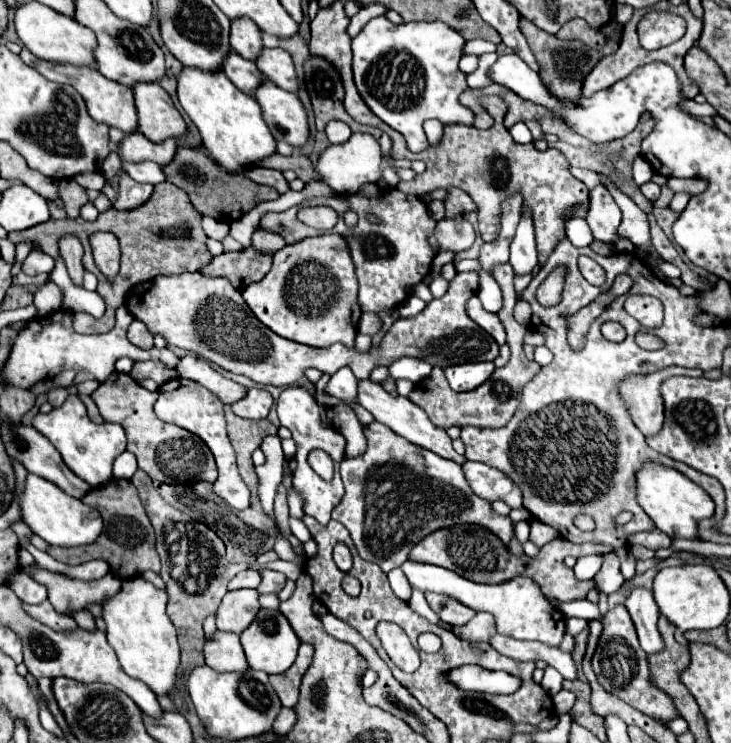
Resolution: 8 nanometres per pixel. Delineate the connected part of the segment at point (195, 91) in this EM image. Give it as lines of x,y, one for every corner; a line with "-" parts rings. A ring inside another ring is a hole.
183,67
181,75
177,77
177,97
189,119
199,129
205,151
227,173
245,171
249,165
255,165
277,151
277,141
263,121
259,103
239,91
223,75
223,71
209,73
193,67

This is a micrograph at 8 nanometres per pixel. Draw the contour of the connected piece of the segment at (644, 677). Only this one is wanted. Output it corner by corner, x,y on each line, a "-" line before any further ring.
617,605
613,611
607,611
605,619
603,619
603,627
605,627
603,635
601,635
597,651
593,655
593,671
597,675
597,681
603,685
603,689
607,693
617,695
625,703
629,703
633,709
649,715
651,719
655,719
657,723
667,727
669,721
679,717
677,707
665,691
661,691
659,687
655,687
651,683
647,653
641,651
637,631
633,627
633,621
629,619
629,611
625,609
625,605

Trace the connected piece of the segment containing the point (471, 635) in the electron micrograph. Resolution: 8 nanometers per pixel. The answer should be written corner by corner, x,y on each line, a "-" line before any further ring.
477,613
467,625
463,627
453,627
453,633
459,639
469,639
469,641
489,641
495,635
495,621
487,613

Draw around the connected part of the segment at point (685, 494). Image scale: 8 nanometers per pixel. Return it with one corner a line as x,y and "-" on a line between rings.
647,463
637,473
637,501
643,511
653,519
657,529
667,533
671,539
691,539
699,541
699,521
709,519
715,513
715,503
709,495
697,487
693,481
685,479
675,469
665,469
657,463

